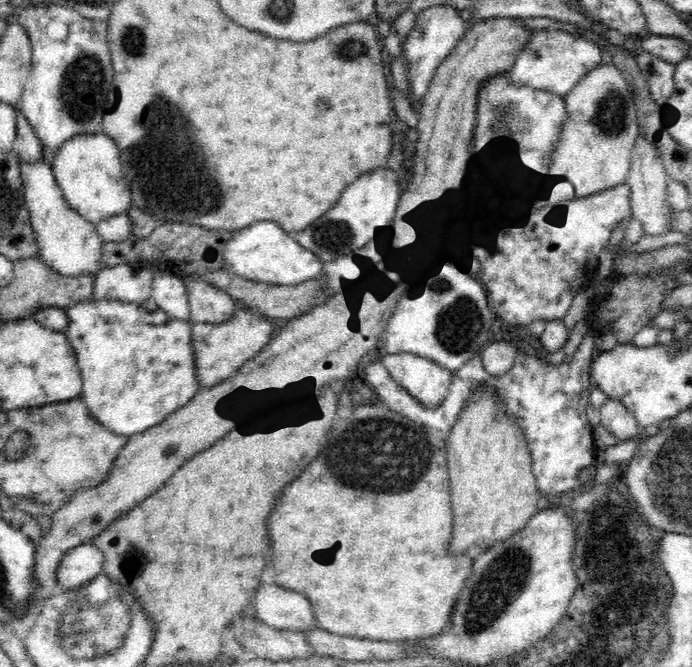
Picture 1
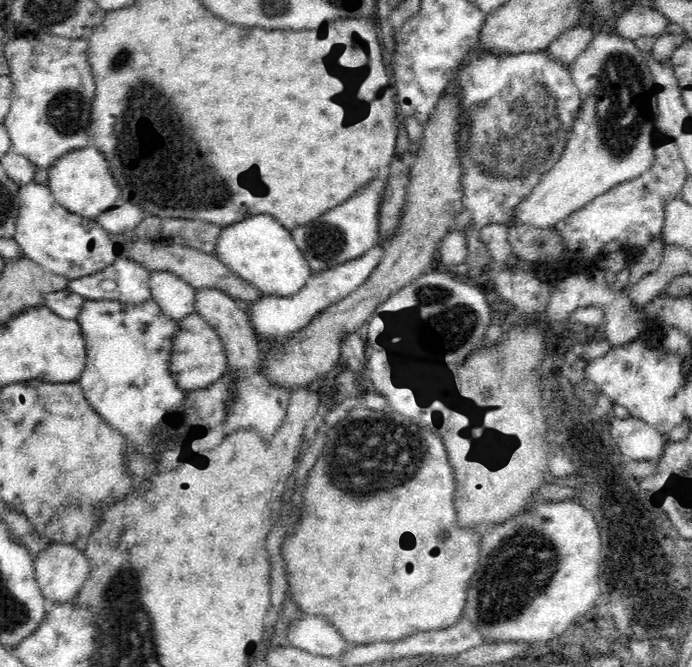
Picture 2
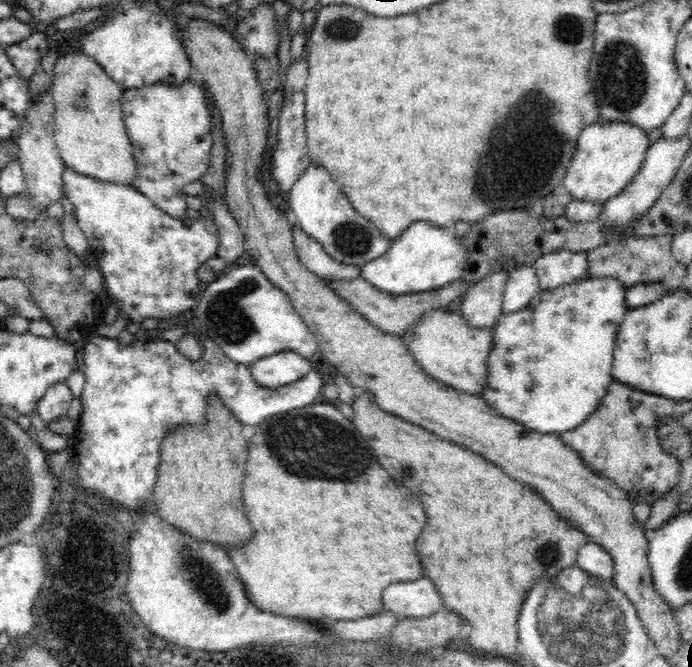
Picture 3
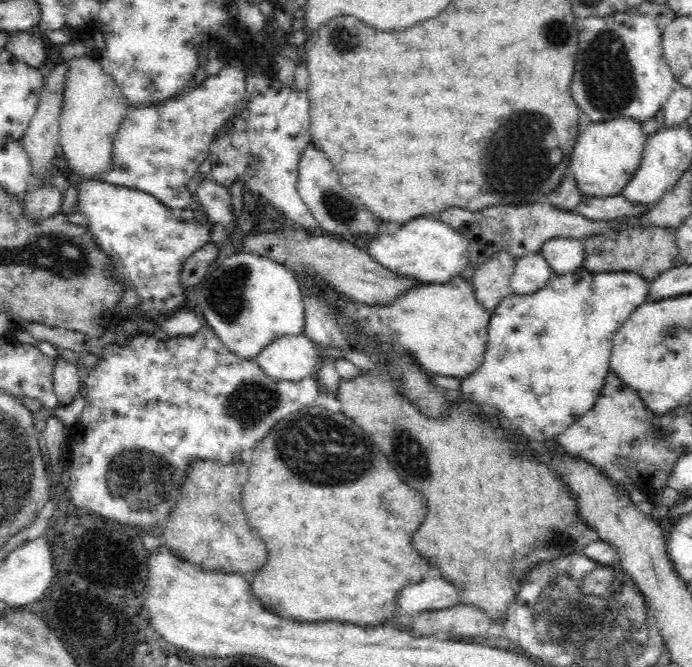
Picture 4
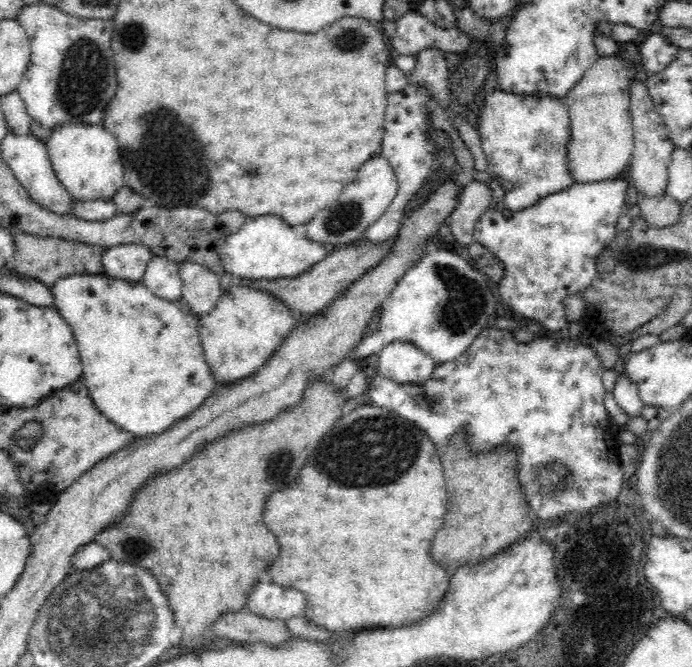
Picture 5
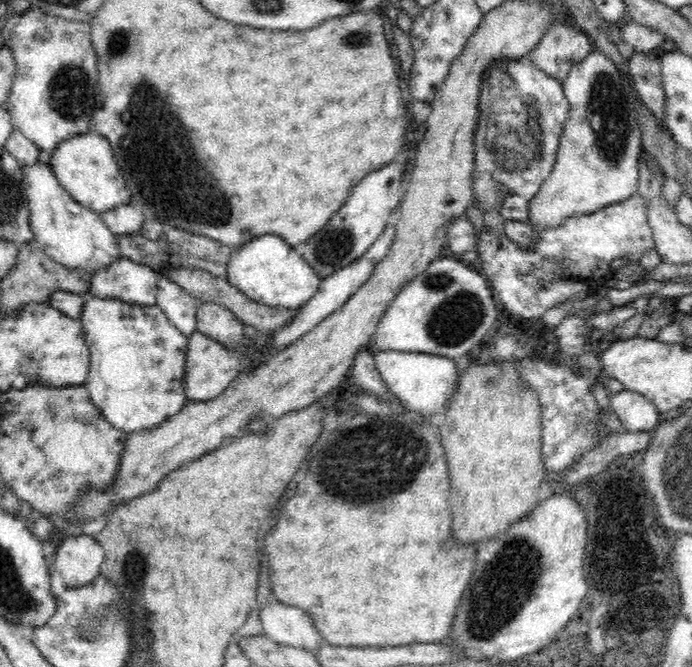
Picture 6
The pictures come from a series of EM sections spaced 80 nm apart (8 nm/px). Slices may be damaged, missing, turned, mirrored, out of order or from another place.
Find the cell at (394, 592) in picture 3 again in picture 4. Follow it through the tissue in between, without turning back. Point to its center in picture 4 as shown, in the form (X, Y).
(437, 594)

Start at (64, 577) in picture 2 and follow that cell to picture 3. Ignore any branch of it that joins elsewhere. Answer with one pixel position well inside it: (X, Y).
(593, 561)

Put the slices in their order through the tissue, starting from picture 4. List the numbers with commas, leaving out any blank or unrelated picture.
4, 5, 3, 1, 6, 2

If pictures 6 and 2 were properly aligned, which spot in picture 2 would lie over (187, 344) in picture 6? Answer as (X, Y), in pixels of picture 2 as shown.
(181, 325)

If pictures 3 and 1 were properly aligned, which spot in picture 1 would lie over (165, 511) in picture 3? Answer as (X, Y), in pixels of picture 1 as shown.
(524, 520)

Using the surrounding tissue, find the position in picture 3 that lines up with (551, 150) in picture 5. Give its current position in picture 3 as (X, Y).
(141, 148)

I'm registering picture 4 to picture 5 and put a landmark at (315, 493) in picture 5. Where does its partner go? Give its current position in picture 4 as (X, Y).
(376, 493)

